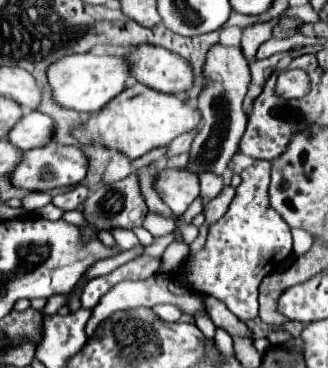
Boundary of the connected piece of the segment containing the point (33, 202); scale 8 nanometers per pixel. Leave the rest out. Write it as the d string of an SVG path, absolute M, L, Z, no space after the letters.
M31 192L29 196L23 198L23 208L25 210L37 210L49 202L51 202L51 196L47 192Z

